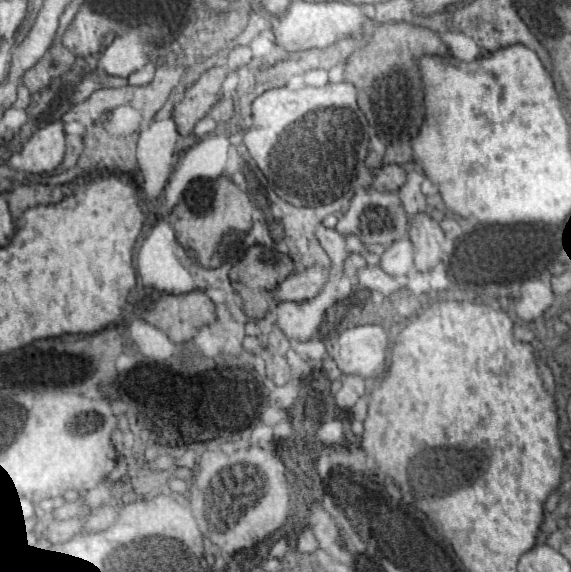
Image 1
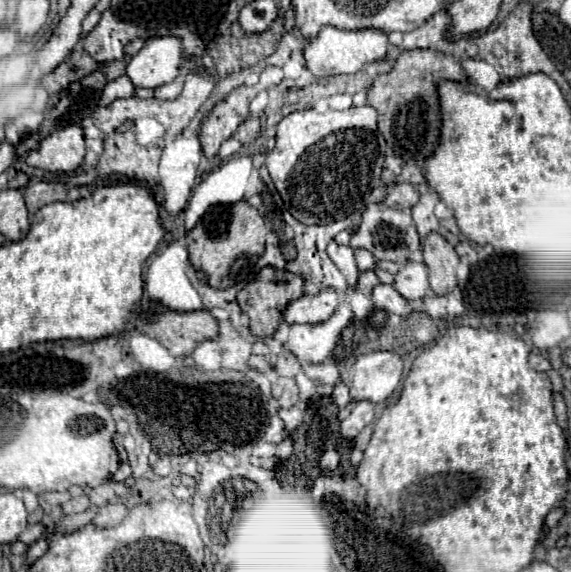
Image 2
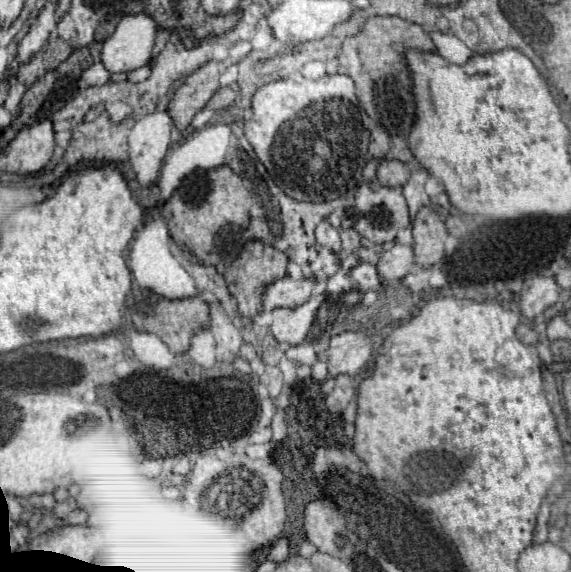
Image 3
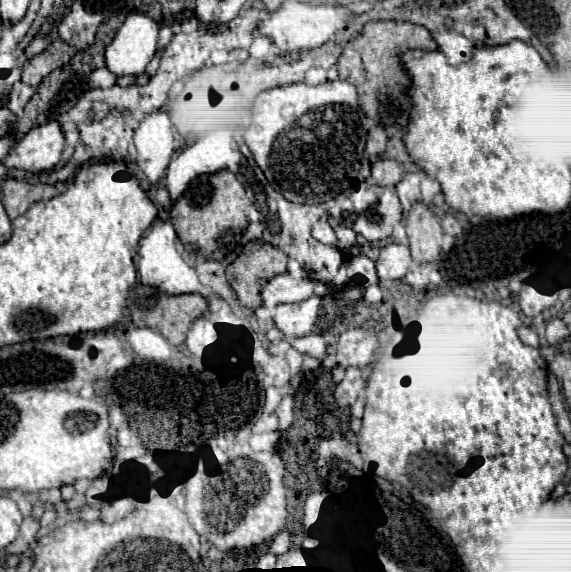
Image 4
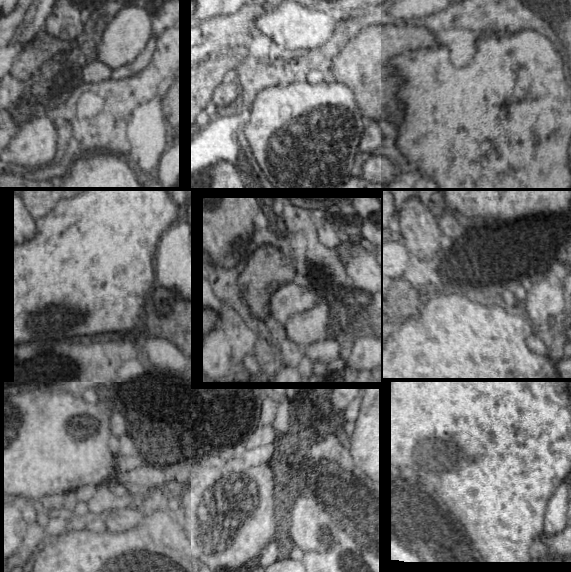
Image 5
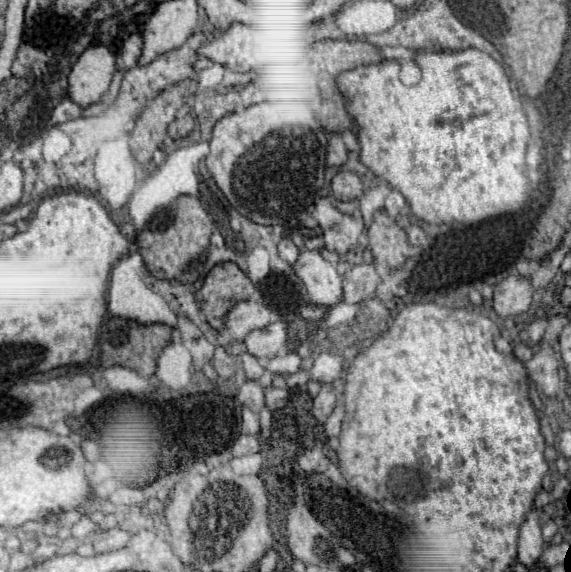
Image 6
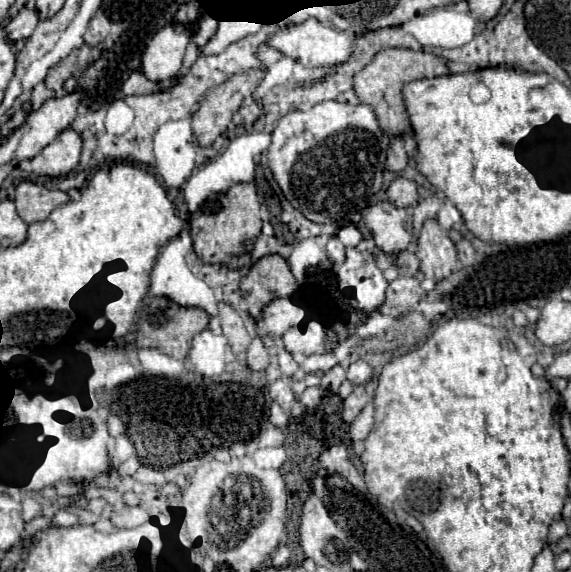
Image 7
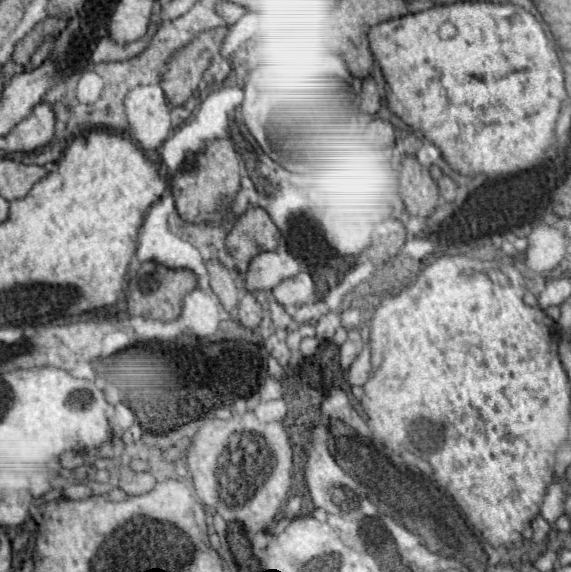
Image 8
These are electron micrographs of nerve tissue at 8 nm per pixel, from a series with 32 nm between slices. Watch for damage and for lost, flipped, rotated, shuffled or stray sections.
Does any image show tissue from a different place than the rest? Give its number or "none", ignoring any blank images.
none

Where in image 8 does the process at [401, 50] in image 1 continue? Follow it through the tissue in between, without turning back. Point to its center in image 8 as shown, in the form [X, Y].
[345, 31]

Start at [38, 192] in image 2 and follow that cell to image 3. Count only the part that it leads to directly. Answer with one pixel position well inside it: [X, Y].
[3, 200]

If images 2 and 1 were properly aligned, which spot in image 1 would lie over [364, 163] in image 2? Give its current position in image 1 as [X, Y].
[348, 144]

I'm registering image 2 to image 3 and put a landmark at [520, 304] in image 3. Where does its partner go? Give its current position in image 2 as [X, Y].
[533, 335]

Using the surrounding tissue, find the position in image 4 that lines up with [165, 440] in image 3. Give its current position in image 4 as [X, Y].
[167, 432]

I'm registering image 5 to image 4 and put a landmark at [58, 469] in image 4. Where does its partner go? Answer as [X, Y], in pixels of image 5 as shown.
[62, 477]

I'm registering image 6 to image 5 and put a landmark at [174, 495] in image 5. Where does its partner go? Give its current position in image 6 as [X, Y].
[157, 512]

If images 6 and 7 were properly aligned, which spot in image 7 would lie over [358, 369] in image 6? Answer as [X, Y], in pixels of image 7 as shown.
[392, 379]

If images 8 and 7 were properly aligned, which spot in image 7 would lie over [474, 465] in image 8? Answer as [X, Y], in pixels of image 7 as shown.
[466, 529]

